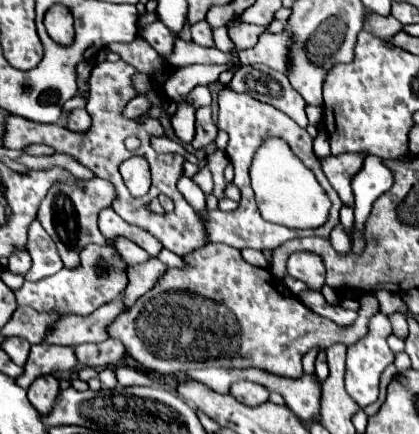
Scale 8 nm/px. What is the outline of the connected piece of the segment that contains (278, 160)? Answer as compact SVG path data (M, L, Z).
M268 139L256 151L250 167L252 189L256 193L258 209L266 221L296 227L296 229L314 229L326 223L330 211L330 199L316 181L316 177L302 165L298 157L282 139Z

